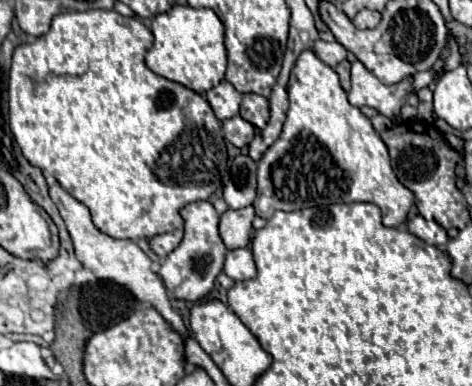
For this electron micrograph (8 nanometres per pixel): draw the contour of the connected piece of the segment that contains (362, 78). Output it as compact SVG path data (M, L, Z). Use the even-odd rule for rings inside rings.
M352 62L352 90L348 92L350 104L362 108L370 106L376 108L380 114L394 118L400 114L402 104L416 104L418 98L410 94L410 80L404 80L400 84L384 86L372 72L364 68L362 62Z

